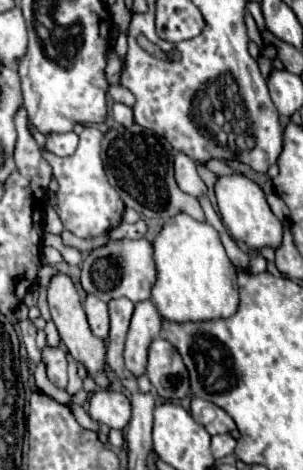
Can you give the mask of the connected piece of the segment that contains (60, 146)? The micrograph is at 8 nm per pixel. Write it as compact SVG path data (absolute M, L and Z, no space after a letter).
M66 132L66 134L48 134L46 136L46 148L52 152L52 154L58 154L58 156L70 156L74 154L78 146L78 134L76 132Z

